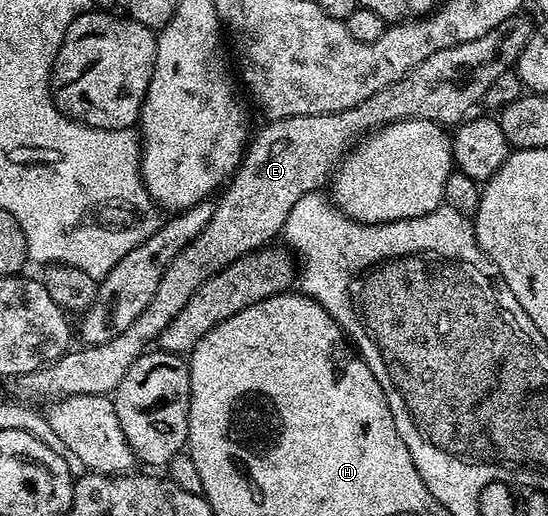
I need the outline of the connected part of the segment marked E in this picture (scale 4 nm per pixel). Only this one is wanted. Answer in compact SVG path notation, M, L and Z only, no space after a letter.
M522 16L510 17L504 23L500 23L500 27L488 31L488 35L480 35L480 39L472 39L468 43L460 43L451 49L436 51L436 55L428 55L428 59L424 59L424 63L408 71L404 79L384 87L384 91L376 91L376 95L364 99L364 103L356 103L356 107L348 107L348 111L325 113L324 115L275 117L267 120L265 122L267 125L255 137L253 134L241 165L238 166L234 176L217 198L216 215L212 215L212 220L209 221L208 227L204 227L201 235L192 239L192 243L188 243L174 256L172 263L168 263L164 275L160 275L160 283L156 287L156 295L152 295L152 303L144 307L142 314L128 326L128 331L120 331L120 335L116 335L110 341L105 341L102 345L71 348L60 360L31 373L23 373L16 381L19 395L46 401L45 403L53 403L72 395L105 397L113 394L120 379L128 375L128 367L132 367L132 363L136 363L138 356L147 352L157 342L164 327L168 327L168 323L172 323L172 319L180 315L180 310L187 305L188 299L192 299L194 292L212 275L216 275L245 253L253 253L255 249L269 246L273 242L270 240L277 233L279 236L285 230L286 220L292 207L296 207L296 203L300 203L304 195L319 192L333 178L334 170L339 168L342 159L364 137L381 129L383 125L412 119L435 121L437 125L443 127L457 126L471 112L469 109L477 101L481 102L485 98L488 87L492 87L492 83L496 83L500 75L511 72L517 66L518 56L520 51L524 51L524 43L528 43L532 28L532 21Z

